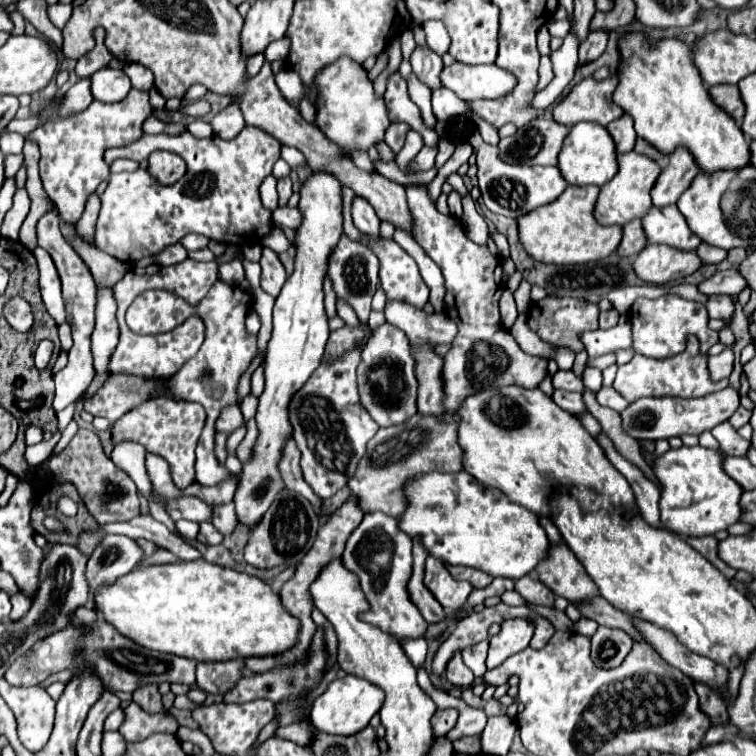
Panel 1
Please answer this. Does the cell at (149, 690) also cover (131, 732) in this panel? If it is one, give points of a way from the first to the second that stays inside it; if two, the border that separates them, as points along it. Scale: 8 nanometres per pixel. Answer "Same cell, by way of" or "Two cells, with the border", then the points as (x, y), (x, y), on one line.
Two cells, with the border (132, 699), (136, 703), (138, 703), (138, 705), (144, 711), (153, 714), (165, 714), (167, 712)

